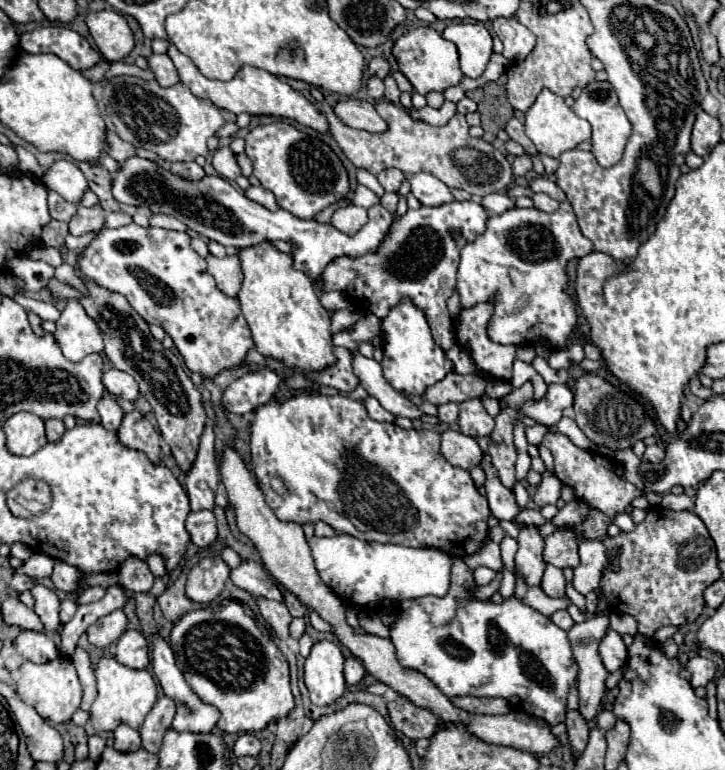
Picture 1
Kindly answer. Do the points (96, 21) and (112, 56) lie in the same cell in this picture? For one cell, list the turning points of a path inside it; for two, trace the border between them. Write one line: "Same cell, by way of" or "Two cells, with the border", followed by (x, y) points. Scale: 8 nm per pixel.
Same cell, by way of (107, 38)

